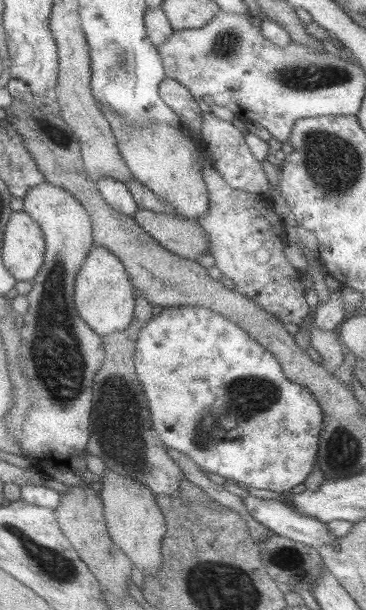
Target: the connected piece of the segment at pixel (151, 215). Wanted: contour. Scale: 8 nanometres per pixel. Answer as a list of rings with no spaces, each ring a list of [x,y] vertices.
[[[140,207],[133,213],[133,218],[159,245],[180,257],[197,261],[198,256],[209,253],[210,240],[195,220]]]

